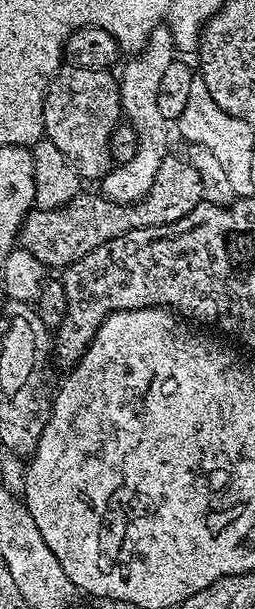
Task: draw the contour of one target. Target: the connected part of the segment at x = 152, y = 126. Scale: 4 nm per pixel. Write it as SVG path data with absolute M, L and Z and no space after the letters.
M157 23L145 39L140 53L132 58L130 65L122 64L119 72L121 86L121 111L124 120L137 133L137 150L129 161L122 161L109 170L106 177L100 178L100 192L109 200L118 203L136 203L151 191L155 183L155 175L159 175L159 167L166 157L170 156L169 129L171 122L163 119L159 112L159 83L167 67L175 59L175 46L171 31L164 24Z

